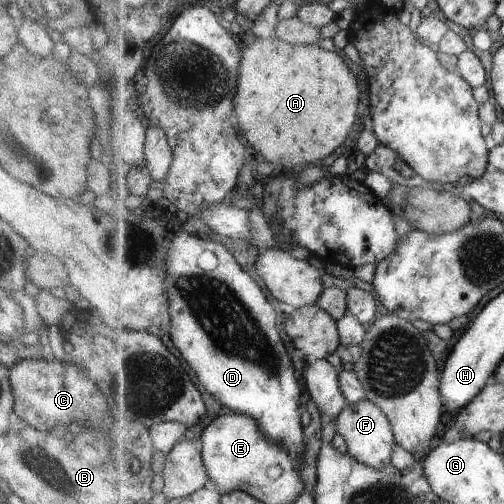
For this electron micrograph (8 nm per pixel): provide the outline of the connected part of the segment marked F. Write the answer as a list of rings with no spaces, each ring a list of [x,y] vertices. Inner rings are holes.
[[[372,400],[352,403],[344,409],[337,419],[337,433],[344,437],[348,445],[348,454],[355,460],[378,469],[391,464],[394,445],[398,444],[397,437],[385,410]]]

